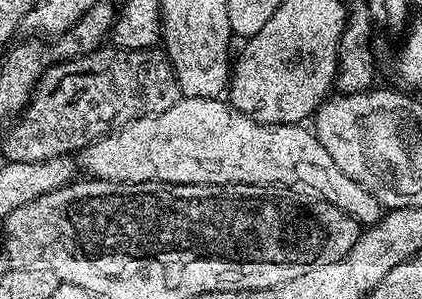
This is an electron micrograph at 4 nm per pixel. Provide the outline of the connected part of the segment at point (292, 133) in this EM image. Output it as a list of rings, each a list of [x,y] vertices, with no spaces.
[[[182,96],[172,107],[163,110],[162,113],[139,117],[136,121],[131,121],[127,125],[120,126],[116,131],[102,136],[97,143],[94,153],[82,155],[82,167],[96,170],[101,165],[101,160],[105,158],[105,153],[108,153],[108,159],[113,157],[113,161],[109,160],[105,167],[113,165],[113,173],[117,173],[117,181],[270,187],[281,187],[284,181],[313,181],[313,185],[317,185],[317,197],[349,214],[361,227],[374,225],[383,216],[383,206],[376,195],[365,185],[360,185],[355,179],[351,179],[351,175],[343,175],[335,159],[331,159],[331,155],[327,155],[327,151],[319,143],[317,134],[306,128],[304,124],[263,125],[245,113],[240,113],[221,99]]]

